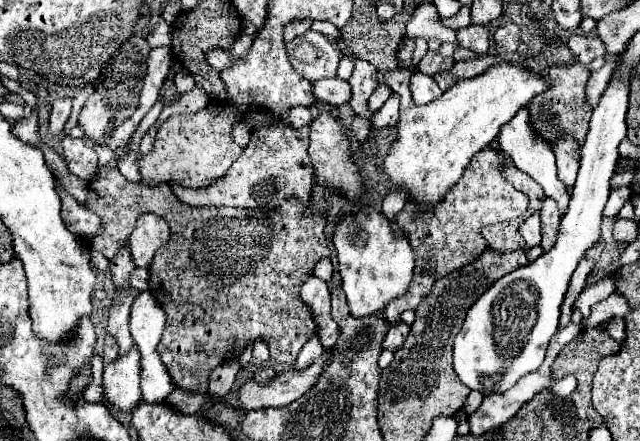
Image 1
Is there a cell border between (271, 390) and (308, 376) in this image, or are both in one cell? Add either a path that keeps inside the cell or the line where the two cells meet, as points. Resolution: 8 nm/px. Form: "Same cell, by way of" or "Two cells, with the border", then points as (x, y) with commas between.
Same cell, by way of (290, 386)

